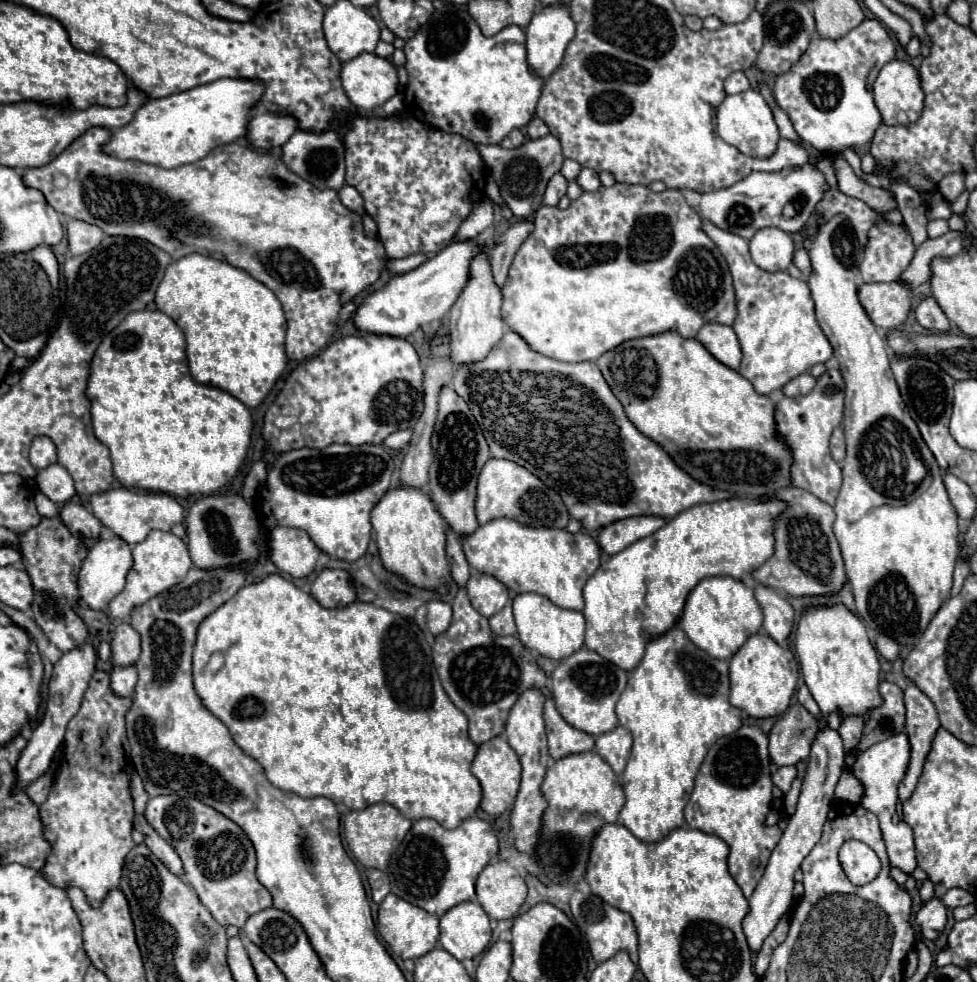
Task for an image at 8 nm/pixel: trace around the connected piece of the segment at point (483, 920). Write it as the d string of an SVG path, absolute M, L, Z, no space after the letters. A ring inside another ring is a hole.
M465 901L441 915L439 941L459 961L481 955L491 941L491 925L483 907L475 901Z

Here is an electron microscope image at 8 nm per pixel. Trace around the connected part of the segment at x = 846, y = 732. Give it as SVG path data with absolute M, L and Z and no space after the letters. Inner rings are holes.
M851 715L851 717L845 717L841 727L839 727L839 733L841 733L841 739L845 743L845 751L853 749L861 737L861 729L863 729L863 723L865 719L859 717L859 715Z

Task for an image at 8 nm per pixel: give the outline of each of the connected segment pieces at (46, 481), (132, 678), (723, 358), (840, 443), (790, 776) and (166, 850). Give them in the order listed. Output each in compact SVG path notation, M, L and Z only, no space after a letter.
M49 465L47 469L39 469L35 483L43 495L47 495L53 503L63 505L75 495L73 479L61 465Z
M127 665L127 667L113 667L111 671L111 689L117 695L133 695L135 691L135 683L137 683L137 671L135 665Z
M707 323L707 325L703 325L703 329L699 329L697 339L723 365L727 365L731 369L739 367L741 347L739 347L739 339L731 327L719 325L719 323Z
M837 427L831 435L831 455L833 455L835 461L845 459L845 433L843 433L843 427Z
M791 765L791 767L779 767L777 773L773 775L773 783L775 783L775 787L779 787L783 793L787 793L789 787L791 787L791 781L795 779L795 775L797 775L797 769L795 769L793 765Z
M137 815L137 817L135 817L133 827L145 835L145 845L151 849L151 853L153 853L171 873L175 873L177 877L185 879L185 877L183 877L183 861L179 861L179 855L175 853L175 849L171 849L171 845L167 845L167 841L163 841L163 839L155 833L155 829L145 821L143 815Z

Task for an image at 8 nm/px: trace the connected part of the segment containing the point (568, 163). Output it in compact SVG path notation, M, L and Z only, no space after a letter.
M565 159L563 167L561 167L561 173L563 173L563 177L565 177L567 181L573 181L573 179L577 179L579 171L581 171L581 165L579 165L577 161L573 161L573 159Z

